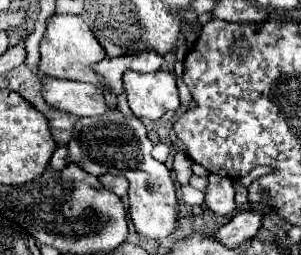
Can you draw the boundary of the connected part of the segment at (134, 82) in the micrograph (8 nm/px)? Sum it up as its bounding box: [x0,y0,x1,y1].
[124,70,180,120]

